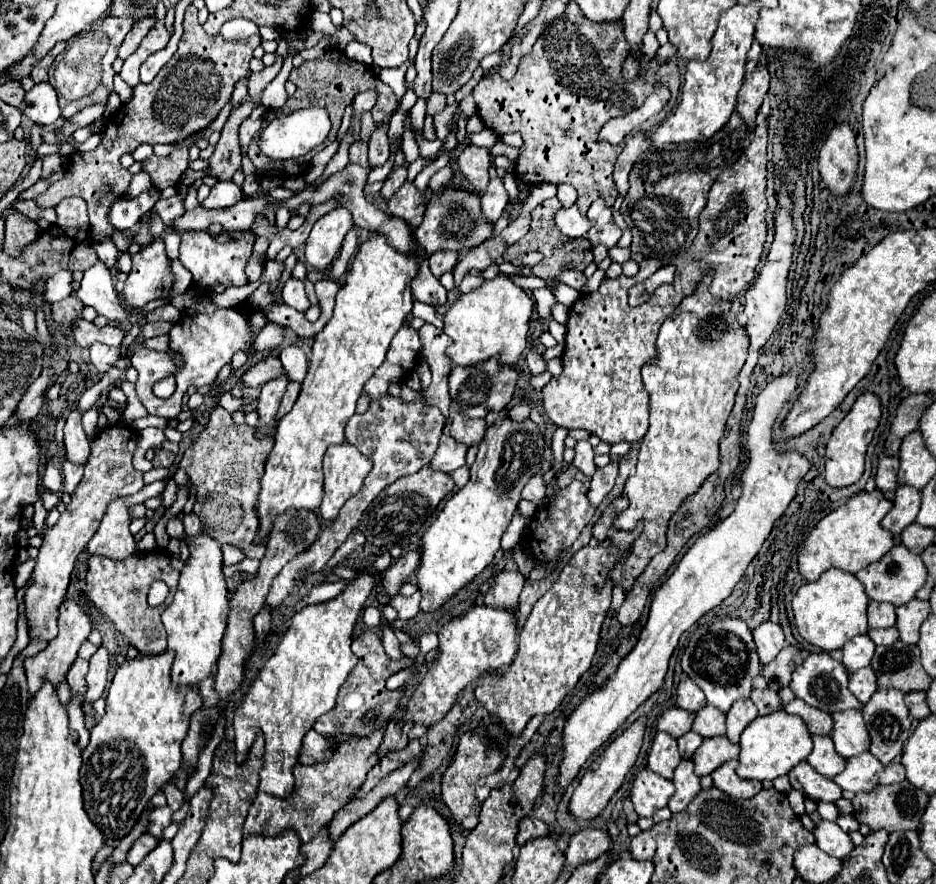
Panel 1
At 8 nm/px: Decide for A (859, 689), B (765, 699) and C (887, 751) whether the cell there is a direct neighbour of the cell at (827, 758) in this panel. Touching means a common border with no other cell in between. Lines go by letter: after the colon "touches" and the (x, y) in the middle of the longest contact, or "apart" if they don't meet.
A: apart
B: apart
C: apart

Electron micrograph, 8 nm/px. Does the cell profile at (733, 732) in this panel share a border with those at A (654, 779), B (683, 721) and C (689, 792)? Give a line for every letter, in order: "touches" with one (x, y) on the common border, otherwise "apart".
A: apart
B: apart
C: apart

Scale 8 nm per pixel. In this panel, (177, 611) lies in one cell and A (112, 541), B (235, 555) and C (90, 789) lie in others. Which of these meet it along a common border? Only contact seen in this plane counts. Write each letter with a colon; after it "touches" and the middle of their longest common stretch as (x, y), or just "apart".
A: apart
B: touches (221, 555)
C: touches (170, 673)

